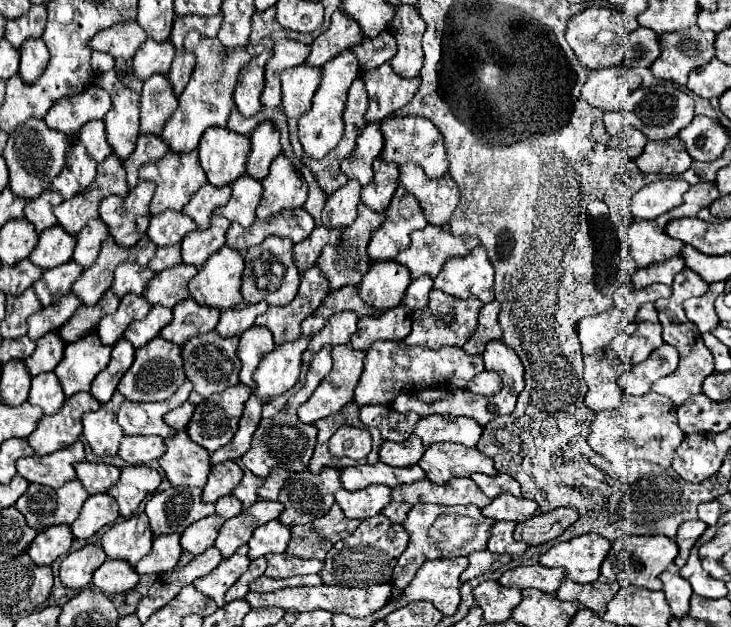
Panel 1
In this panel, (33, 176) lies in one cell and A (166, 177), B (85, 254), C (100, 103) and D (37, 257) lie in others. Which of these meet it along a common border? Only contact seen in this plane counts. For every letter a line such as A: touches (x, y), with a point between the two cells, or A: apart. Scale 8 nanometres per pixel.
A: apart
B: apart
C: touches (58, 130)
D: apart

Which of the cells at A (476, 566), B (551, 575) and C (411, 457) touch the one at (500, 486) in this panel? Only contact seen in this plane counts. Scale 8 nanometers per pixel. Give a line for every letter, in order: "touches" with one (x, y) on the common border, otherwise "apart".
A: apart
B: apart
C: apart

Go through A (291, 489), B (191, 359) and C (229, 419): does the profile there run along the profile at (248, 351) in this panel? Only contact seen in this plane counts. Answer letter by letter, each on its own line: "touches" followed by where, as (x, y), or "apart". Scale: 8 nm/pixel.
A: apart
B: touches (238, 358)
C: touches (246, 384)

